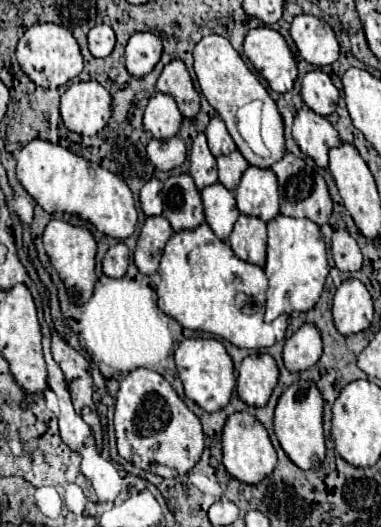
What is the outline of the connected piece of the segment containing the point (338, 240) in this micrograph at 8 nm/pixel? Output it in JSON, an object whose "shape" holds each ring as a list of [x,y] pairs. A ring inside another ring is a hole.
{"shape":[[[336,230],[332,236],[332,256],[340,272],[356,272],[362,268],[362,252],[356,240],[346,230]]]}

